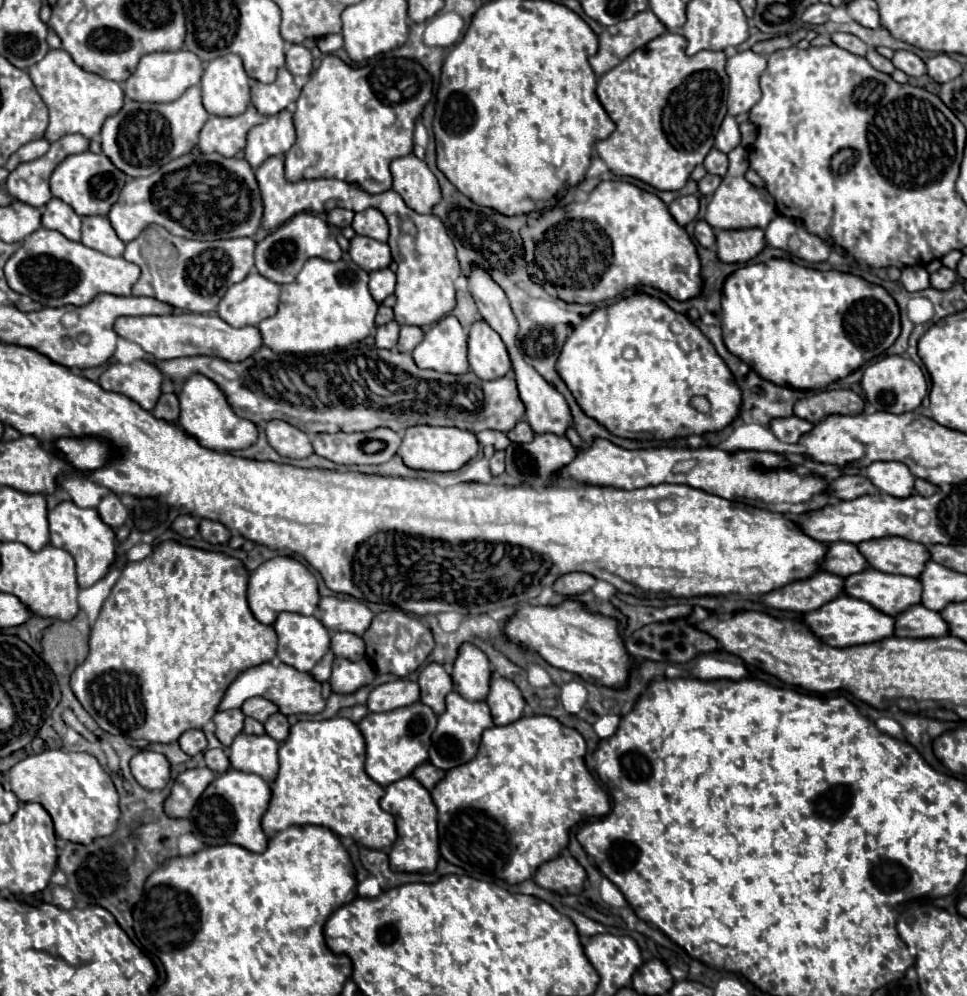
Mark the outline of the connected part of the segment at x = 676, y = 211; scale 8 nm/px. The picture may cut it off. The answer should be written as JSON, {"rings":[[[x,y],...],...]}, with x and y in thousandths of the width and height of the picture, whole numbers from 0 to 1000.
{"rings":[[[706,196],[692,206],[692,212],[702,226],[710,226],[723,214],[723,200],[721,200],[721,196]]]}

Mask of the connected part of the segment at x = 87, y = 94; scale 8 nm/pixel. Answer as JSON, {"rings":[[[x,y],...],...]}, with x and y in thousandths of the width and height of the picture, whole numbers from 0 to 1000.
{"rings":[[[53,49],[44,61],[32,65],[30,75],[38,93],[51,107],[51,128],[47,132],[47,140],[53,144],[71,134],[84,134],[90,140],[96,140],[104,132],[107,121],[127,107],[125,83],[84,69],[65,49]]]}

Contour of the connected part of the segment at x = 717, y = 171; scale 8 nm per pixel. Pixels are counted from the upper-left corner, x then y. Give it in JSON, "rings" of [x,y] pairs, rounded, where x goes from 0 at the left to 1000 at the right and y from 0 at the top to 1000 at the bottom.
{"rings":[[[735,150],[729,158],[729,170],[737,176],[744,176],[748,178],[752,174],[752,156],[750,154],[744,154],[744,150]]]}

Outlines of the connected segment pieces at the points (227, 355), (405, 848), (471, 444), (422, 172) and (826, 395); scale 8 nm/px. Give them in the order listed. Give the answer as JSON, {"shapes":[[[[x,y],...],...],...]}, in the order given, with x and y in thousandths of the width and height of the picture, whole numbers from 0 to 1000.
{"shapes":[[[[175,314],[154,318],[123,318],[119,322],[123,338],[146,346],[164,362],[181,358],[218,356],[233,362],[253,362],[270,348],[270,334],[266,328],[243,330],[235,326],[226,316],[202,316],[202,314]]],[[[427,780],[413,782],[398,790],[394,812],[408,820],[411,842],[402,854],[404,872],[419,877],[448,877],[454,864],[454,840],[452,840],[452,812],[444,794]]],[[[429,427],[423,429],[417,437],[417,445],[411,457],[417,465],[425,471],[440,471],[440,473],[473,473],[485,461],[489,461],[495,453],[493,439],[479,431],[471,429],[446,429],[446,427]]],[[[427,154],[413,158],[404,164],[406,192],[411,192],[419,206],[431,214],[446,214],[454,204],[456,190],[450,176],[444,172],[440,162],[431,160]]],[[[880,391],[849,393],[822,405],[822,417],[839,425],[847,425],[857,417],[888,417],[892,415],[892,401]]]]}

